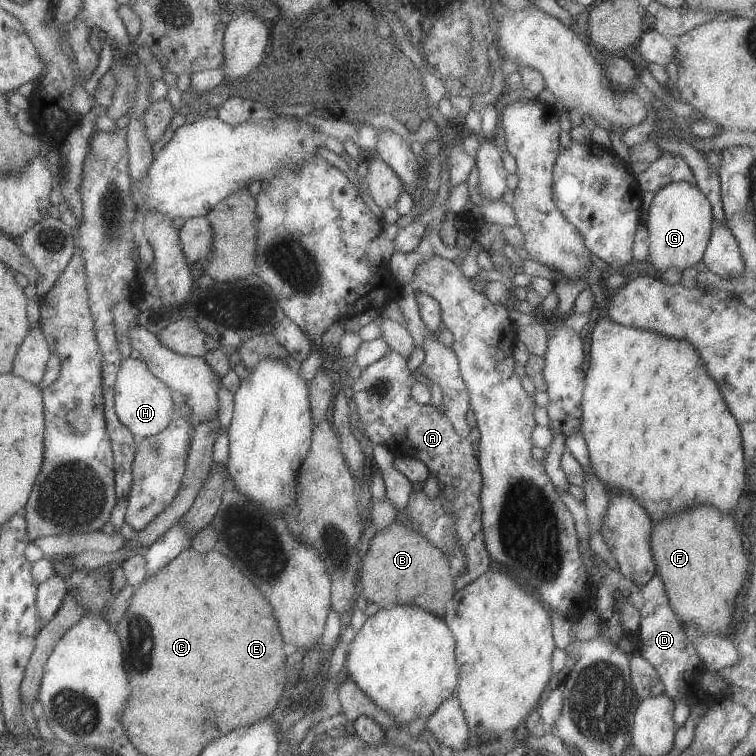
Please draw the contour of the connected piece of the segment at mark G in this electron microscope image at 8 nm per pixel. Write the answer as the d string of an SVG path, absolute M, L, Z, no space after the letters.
M674 181L658 189L646 214L650 240L647 260L657 270L657 275L668 268L682 272L685 268L696 266L705 255L714 219L709 198L696 184Z

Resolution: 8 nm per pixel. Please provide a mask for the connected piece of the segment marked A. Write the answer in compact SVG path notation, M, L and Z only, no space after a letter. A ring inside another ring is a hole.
M388 351L385 357L382 357L379 361L372 363L370 366L367 366L365 369L362 370L361 375L359 378L354 379L352 387L350 391L353 394L354 403L356 404L357 408L357 415L356 420L354 421L356 427L362 428L361 436L370 439L373 444L376 445L384 445L387 446L396 457L410 457L413 459L418 459L422 463L424 463L430 472L431 475L436 477L437 483L439 484L440 488L440 498L442 498L443 506L447 506L447 510L453 515L453 525L457 529L457 533L455 534L455 538L457 539L457 544L461 547L464 551L466 562L465 562L465 569L455 578L455 588L458 592L462 590L467 584L474 582L481 574L488 572L492 566L494 566L493 560L490 558L488 549L485 545L485 536L483 531L483 526L481 523L481 490L483 487L483 478L480 472L479 467L479 456L477 450L474 450L474 446L470 443L471 439L464 440L458 433L457 430L454 428L454 425L451 423L451 420L444 414L442 408L440 406L430 405L421 405L417 400L414 400L414 397L411 393L411 388L414 386L414 383L419 379L416 373L410 371L408 369L407 358L402 356L399 352L396 351Z

